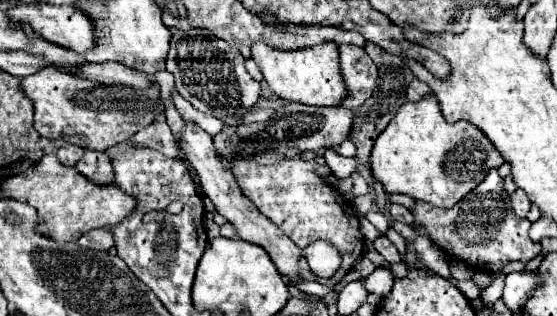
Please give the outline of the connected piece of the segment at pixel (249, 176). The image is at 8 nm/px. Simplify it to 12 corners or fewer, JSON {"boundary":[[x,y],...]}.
{"boundary":[[234,159],[242,193],[300,249],[332,243],[336,285],[364,253],[360,221],[314,169]]}

